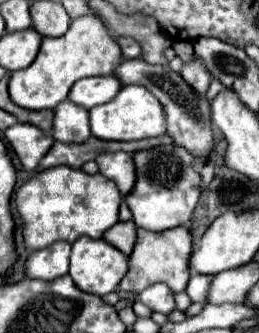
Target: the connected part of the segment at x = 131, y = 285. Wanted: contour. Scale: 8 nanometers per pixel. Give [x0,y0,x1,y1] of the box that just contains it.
[118,226,192,294]

